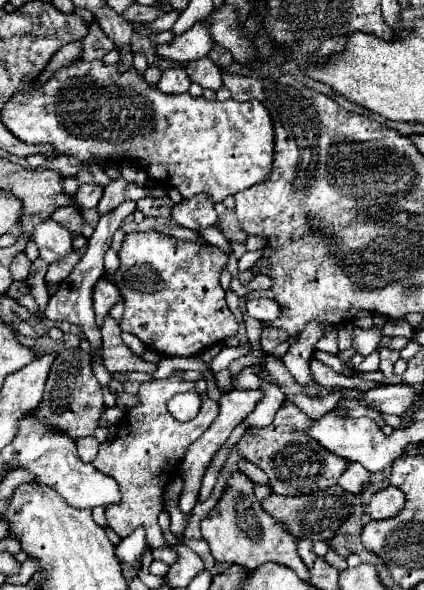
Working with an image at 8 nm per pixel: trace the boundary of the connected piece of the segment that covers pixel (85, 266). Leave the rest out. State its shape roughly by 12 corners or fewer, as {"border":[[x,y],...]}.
{"border":[[135,202],[101,216],[85,254],[49,300],[45,316],[67,320],[101,346],[93,286],[103,256]]}

